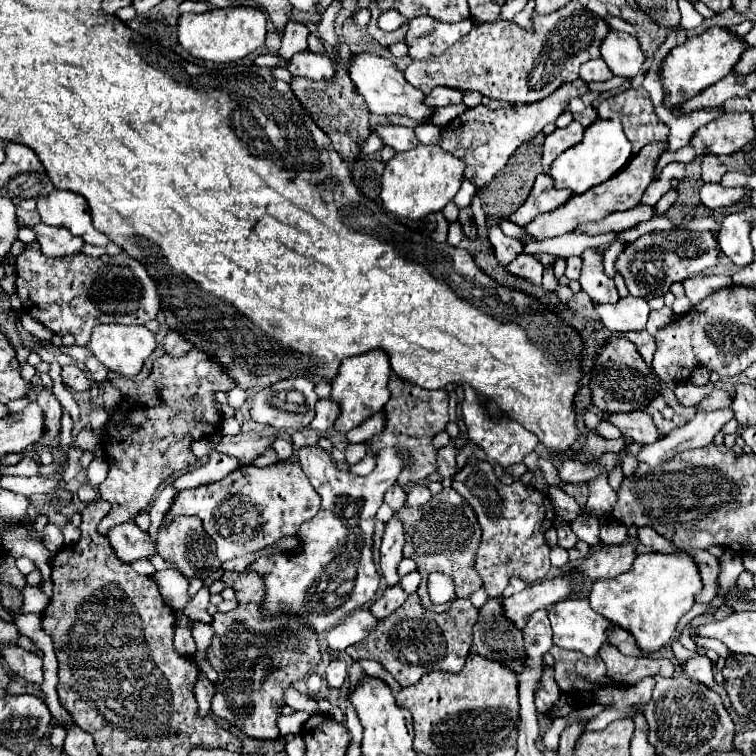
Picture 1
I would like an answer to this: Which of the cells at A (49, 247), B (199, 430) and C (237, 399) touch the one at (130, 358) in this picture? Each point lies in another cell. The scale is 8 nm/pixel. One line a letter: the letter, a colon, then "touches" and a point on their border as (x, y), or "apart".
A: apart
B: touches (121, 375)
C: apart

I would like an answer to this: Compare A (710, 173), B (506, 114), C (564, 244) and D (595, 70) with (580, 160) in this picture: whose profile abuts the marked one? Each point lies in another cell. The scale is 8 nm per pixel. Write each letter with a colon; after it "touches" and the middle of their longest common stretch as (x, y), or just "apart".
A: apart
B: apart
C: apart
D: apart

